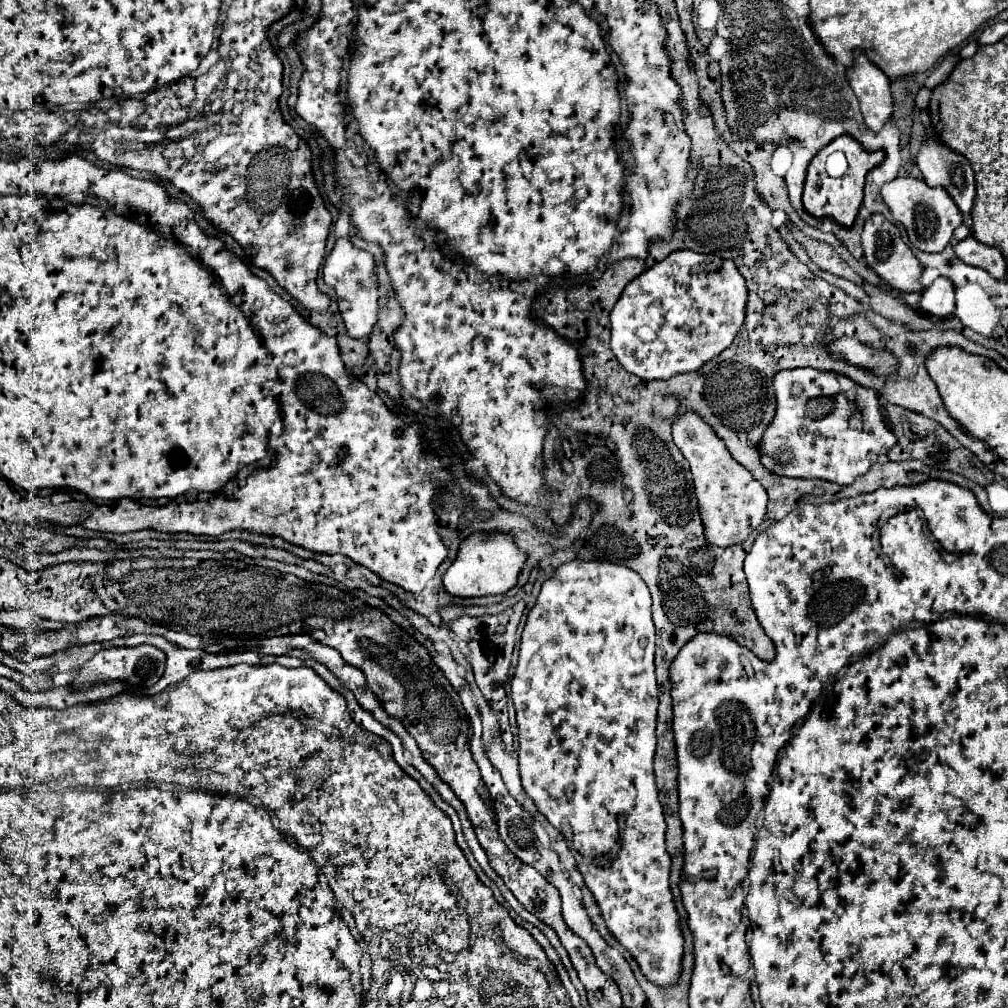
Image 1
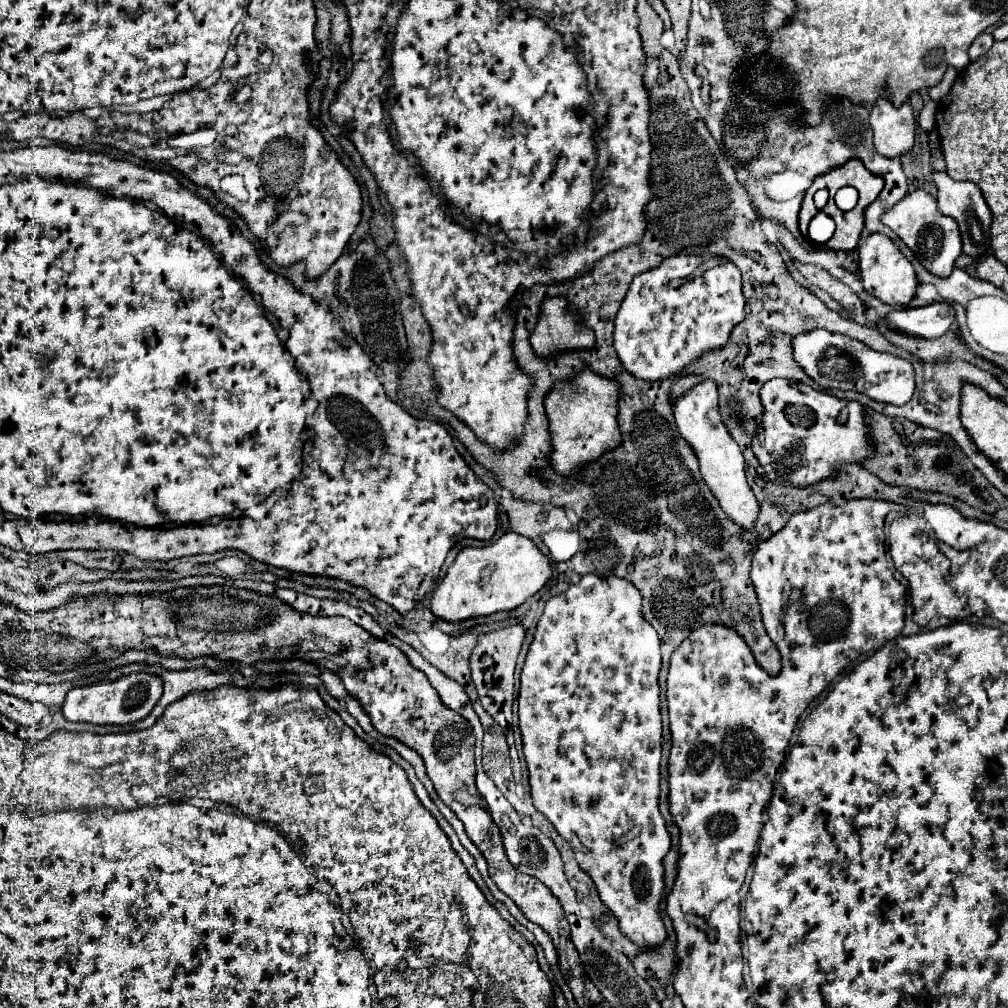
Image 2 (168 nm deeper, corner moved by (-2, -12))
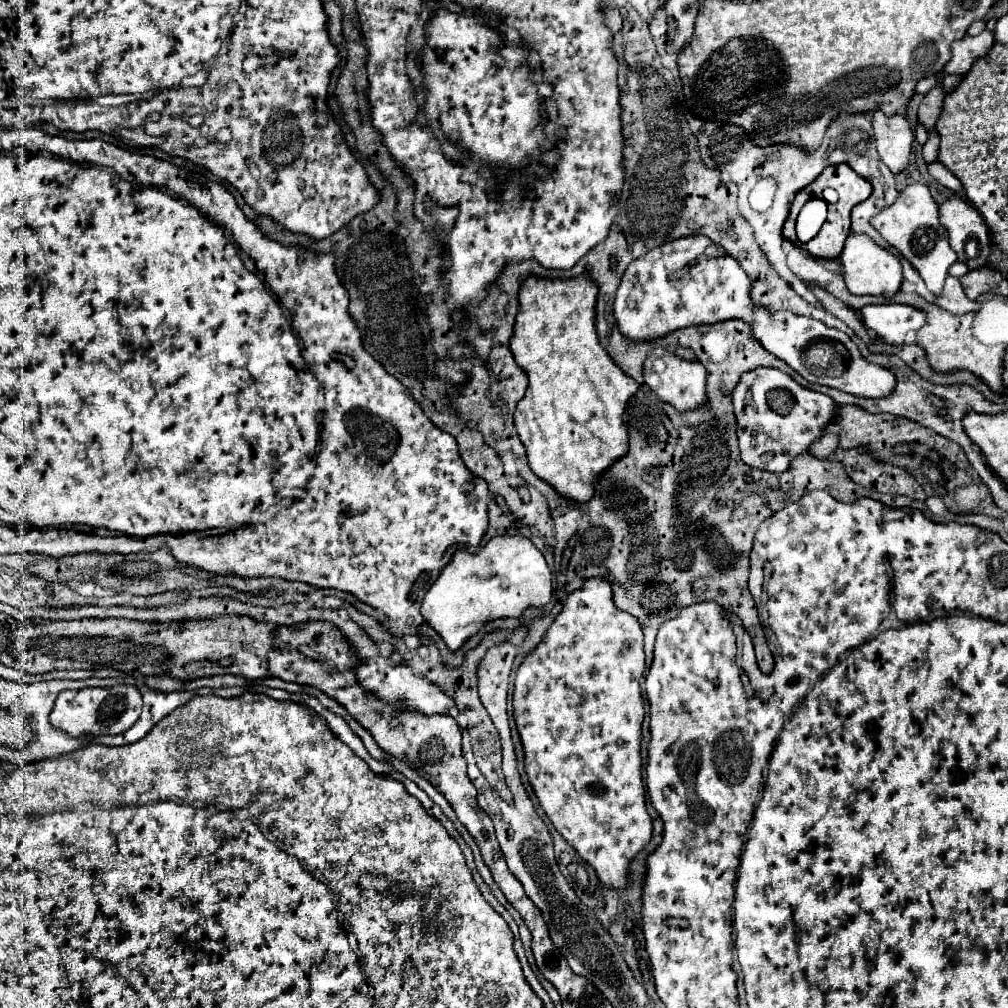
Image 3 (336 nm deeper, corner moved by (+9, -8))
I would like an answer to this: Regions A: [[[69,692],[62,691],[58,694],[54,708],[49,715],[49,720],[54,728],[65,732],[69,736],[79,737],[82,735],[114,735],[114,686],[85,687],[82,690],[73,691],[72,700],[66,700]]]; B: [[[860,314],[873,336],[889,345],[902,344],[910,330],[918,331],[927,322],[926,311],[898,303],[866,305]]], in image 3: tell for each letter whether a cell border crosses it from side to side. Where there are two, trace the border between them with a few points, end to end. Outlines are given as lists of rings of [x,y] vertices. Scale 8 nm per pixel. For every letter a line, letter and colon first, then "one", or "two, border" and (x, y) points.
A: one
B: one

